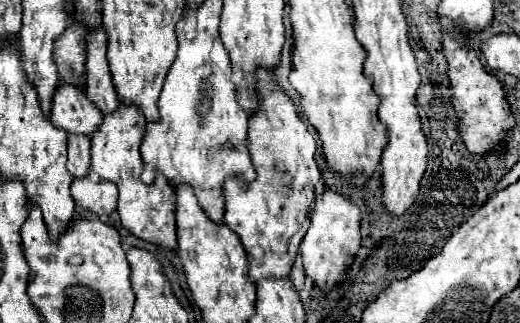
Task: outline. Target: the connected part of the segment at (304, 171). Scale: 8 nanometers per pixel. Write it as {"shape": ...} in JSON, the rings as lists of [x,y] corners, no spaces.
{"shape":[[[257,70],[257,90],[259,90],[259,110],[251,114],[249,118],[249,142],[247,150],[251,154],[257,178],[249,184],[243,186],[239,178],[227,180],[225,182],[225,224],[239,236],[245,254],[247,254],[247,280],[251,284],[257,284],[261,278],[289,278],[291,266],[295,262],[297,250],[301,240],[307,234],[309,228],[309,216],[315,204],[315,186],[319,182],[319,168],[315,164],[315,150],[317,144],[307,130],[307,124],[301,120],[299,110],[295,102],[281,92],[279,84],[275,82],[275,76],[265,70]]]}

